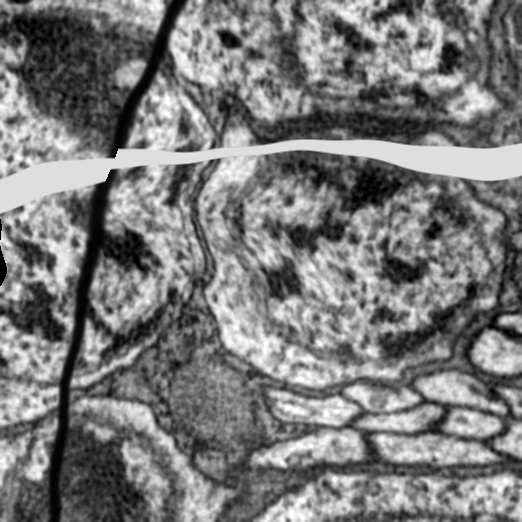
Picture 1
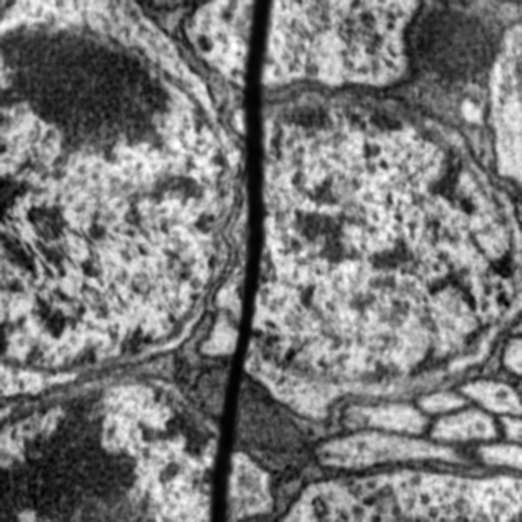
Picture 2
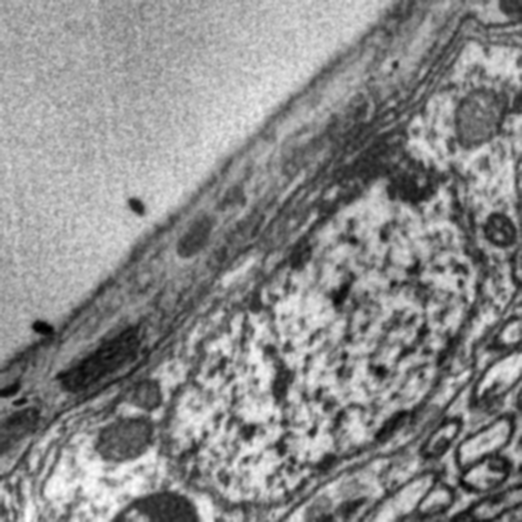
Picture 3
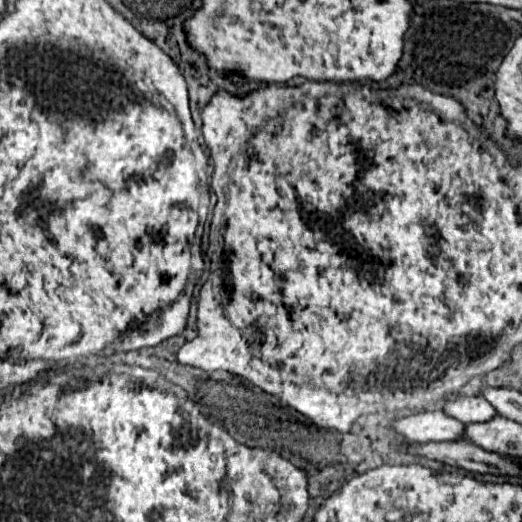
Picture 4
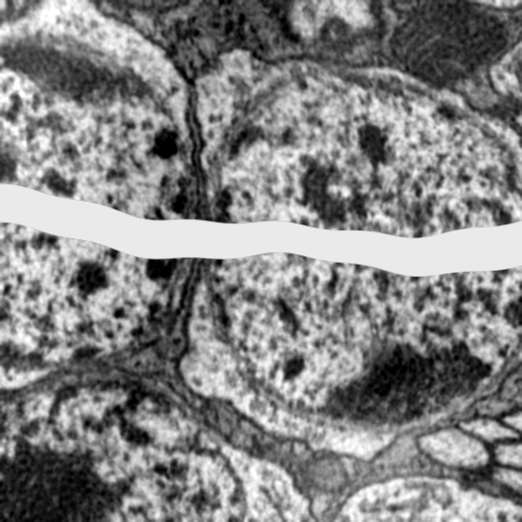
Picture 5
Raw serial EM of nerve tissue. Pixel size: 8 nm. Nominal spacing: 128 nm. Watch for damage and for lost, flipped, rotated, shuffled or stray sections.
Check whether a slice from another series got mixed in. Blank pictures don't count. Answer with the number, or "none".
3

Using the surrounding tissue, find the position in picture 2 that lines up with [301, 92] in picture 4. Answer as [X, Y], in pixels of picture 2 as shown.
[276, 89]

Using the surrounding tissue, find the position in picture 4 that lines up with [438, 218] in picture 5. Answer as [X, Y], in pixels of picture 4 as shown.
[440, 241]

